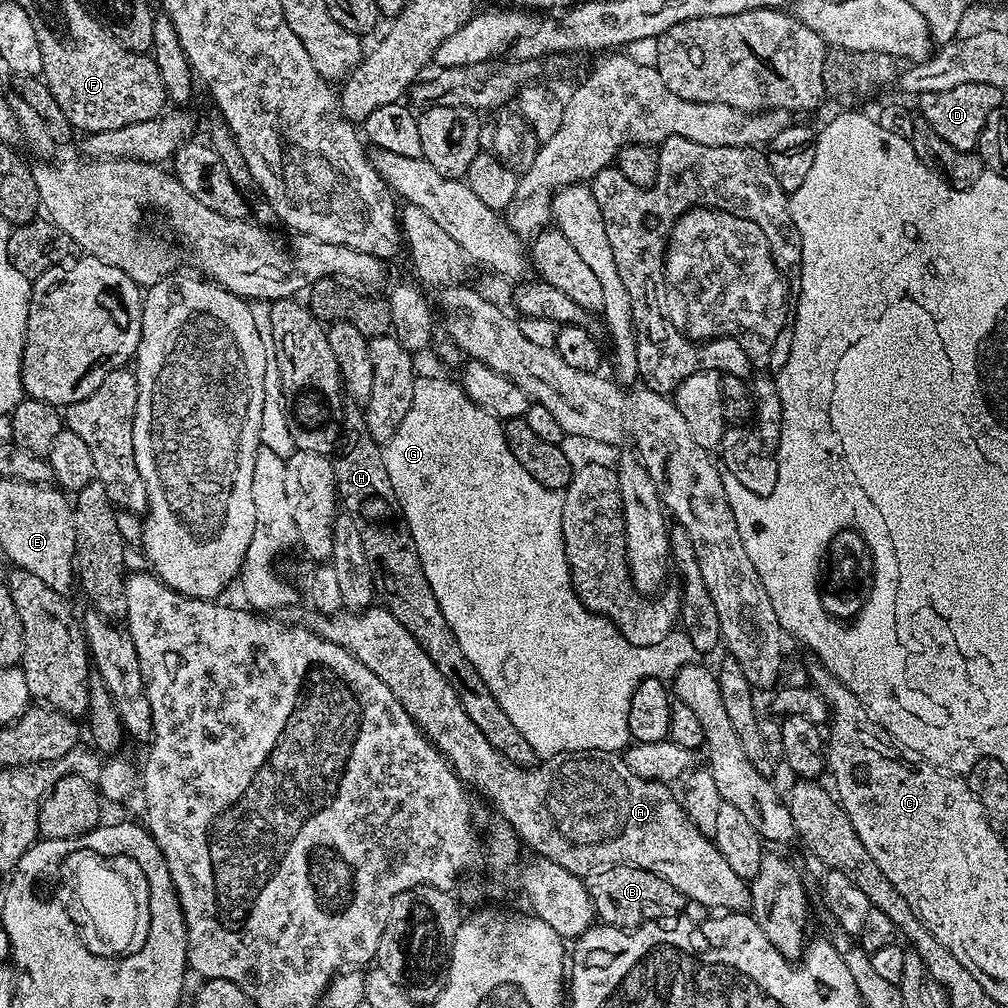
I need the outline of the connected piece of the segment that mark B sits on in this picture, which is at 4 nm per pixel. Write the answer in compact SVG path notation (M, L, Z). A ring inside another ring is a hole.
M616 864L612 868L601 868L600 871L591 873L586 883L595 915L613 928L631 930L645 922L656 922L661 918L668 918L671 912L680 914L684 910L684 895L674 890L670 882L666 882L650 870Z

